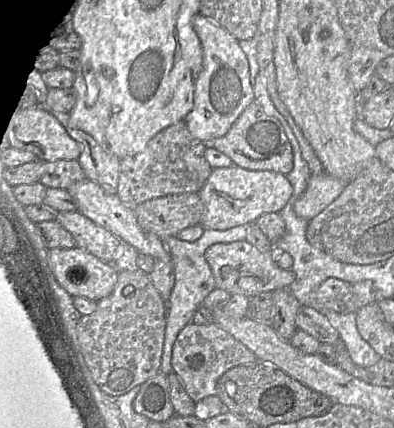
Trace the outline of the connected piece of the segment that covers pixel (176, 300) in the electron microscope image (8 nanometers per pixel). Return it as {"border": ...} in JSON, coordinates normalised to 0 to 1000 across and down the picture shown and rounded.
{"border":[[[624,526],[589,530],[576,537],[520,535],[513,551],[492,563],[462,563],[447,551],[409,556],[431,591],[444,638],[444,661],[424,701],[421,771],[406,869],[429,876],[437,864],[437,818],[457,773],[480,755],[497,724],[513,715],[525,689],[548,675],[536,626],[520,605],[525,579],[548,568],[617,563],[624,556]]]}

